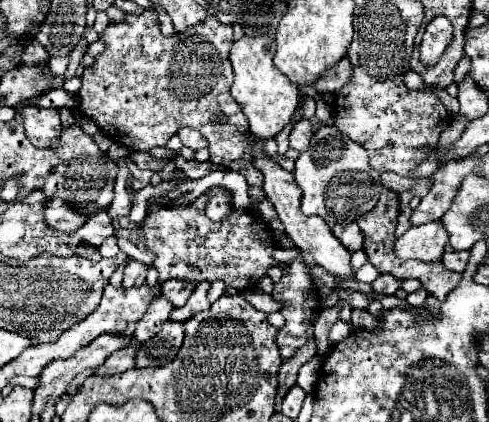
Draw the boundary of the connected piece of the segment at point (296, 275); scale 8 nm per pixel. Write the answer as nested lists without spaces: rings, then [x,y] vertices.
[[[294,259],[294,261],[288,263],[288,269],[284,271],[282,279],[274,285],[272,297],[282,303],[280,313],[284,315],[286,323],[284,323],[282,329],[278,329],[276,343],[280,345],[280,357],[282,357],[282,361],[288,361],[290,357],[294,357],[294,353],[300,347],[304,347],[314,337],[314,323],[316,323],[316,317],[318,317],[320,305],[322,305],[320,303],[320,295],[318,295],[314,283],[312,283],[310,271],[306,269],[306,265],[300,259]]]

